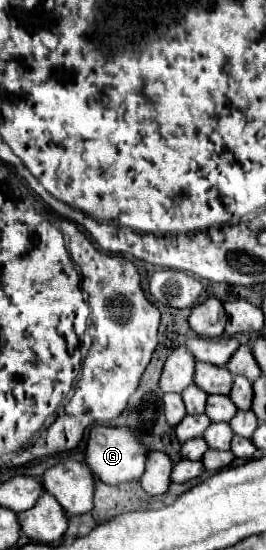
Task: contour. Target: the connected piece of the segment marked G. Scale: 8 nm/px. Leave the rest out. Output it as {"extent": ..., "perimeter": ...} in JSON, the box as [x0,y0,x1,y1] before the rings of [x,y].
{"extent":[87,426,147,484],"perimeter":[[[93,426],[89,432],[89,440],[87,440],[87,466],[91,468],[91,472],[103,480],[105,484],[123,484],[123,482],[133,482],[139,480],[145,472],[145,464],[147,464],[147,450],[143,448],[143,444],[139,444],[139,438],[135,436],[135,432],[131,432],[131,428],[123,428],[123,426]]]}

